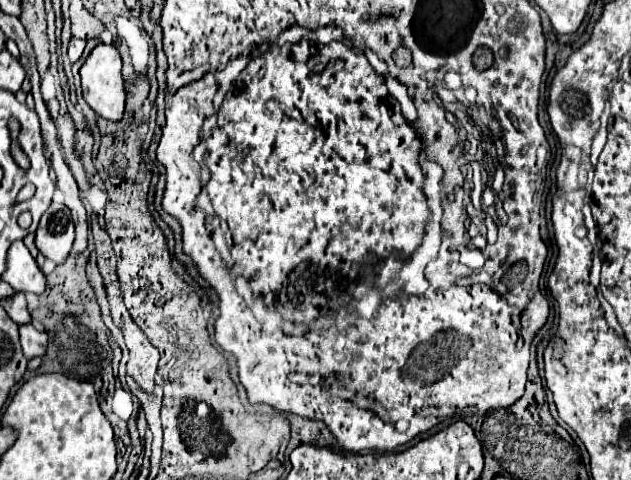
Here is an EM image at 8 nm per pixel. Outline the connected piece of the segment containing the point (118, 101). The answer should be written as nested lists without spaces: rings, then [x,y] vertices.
[[[97,44],[85,64],[81,66],[81,86],[83,86],[83,98],[87,104],[97,112],[97,116],[107,120],[121,120],[125,110],[125,84],[121,76],[121,54],[111,44]]]

